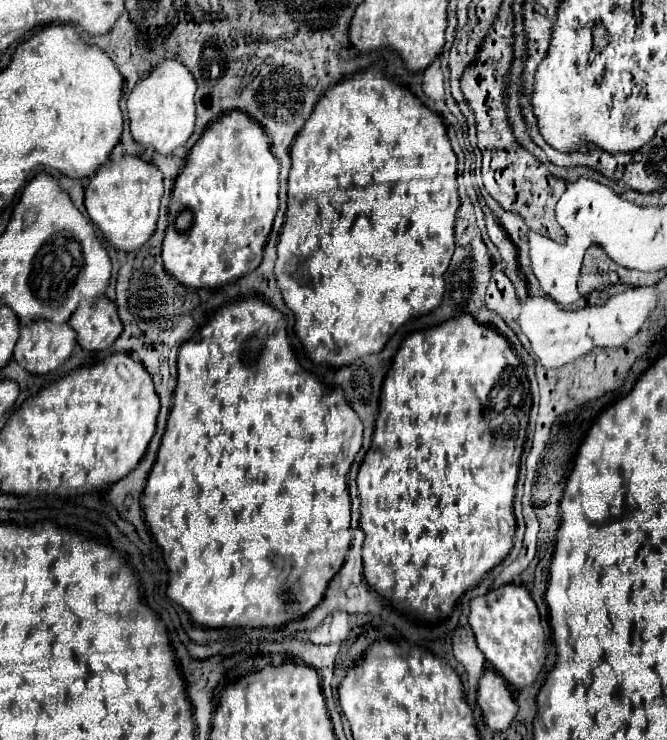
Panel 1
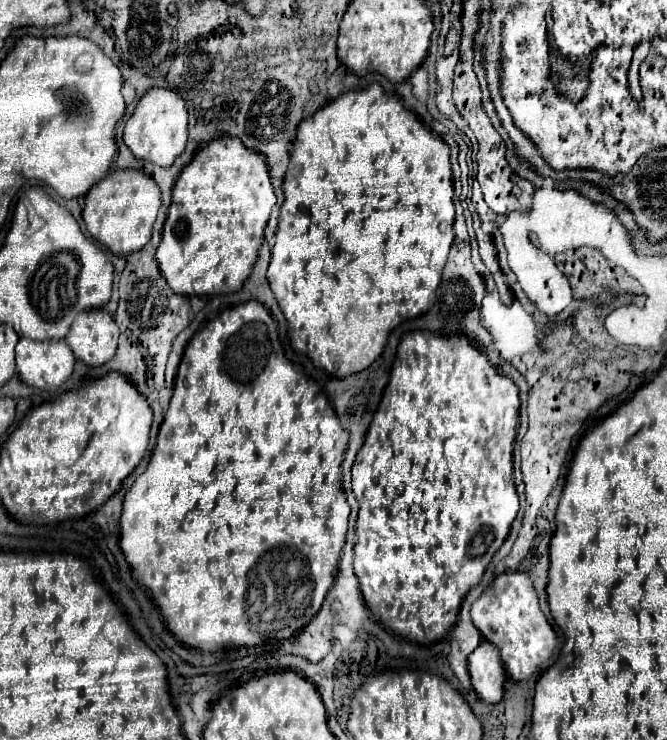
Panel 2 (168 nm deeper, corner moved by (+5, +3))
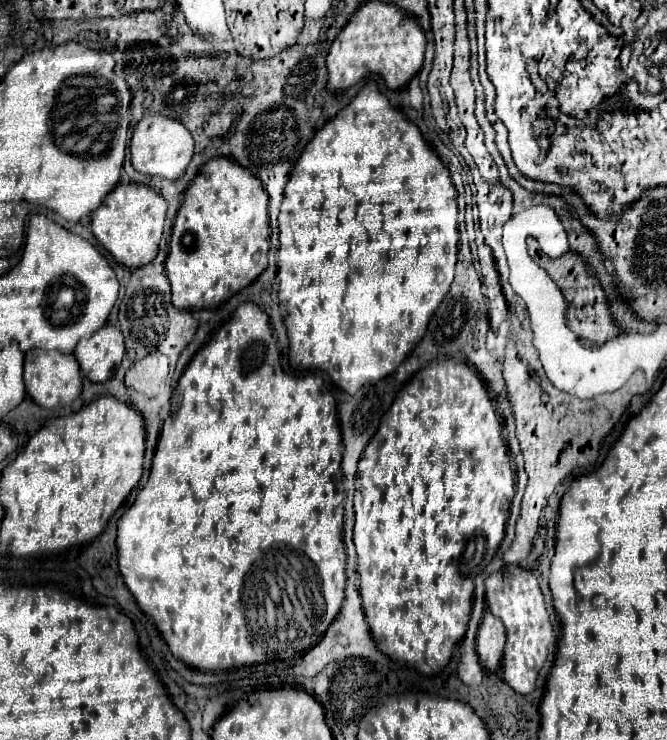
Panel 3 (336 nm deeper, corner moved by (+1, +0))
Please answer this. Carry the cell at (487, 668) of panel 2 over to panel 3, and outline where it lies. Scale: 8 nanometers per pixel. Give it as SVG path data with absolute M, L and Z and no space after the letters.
M486 610L478 630L478 656L482 658L482 666L488 672L494 672L500 666L504 640L506 640L506 628L502 620Z

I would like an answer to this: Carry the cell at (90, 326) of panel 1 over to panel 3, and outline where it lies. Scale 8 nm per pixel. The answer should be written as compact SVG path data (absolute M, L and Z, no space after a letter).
M106 324L94 336L82 338L74 356L88 380L106 382L124 358L124 338L120 328Z

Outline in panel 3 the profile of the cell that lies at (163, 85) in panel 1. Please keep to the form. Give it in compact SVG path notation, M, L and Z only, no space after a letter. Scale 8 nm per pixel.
M146 114L134 128L134 134L130 140L130 156L132 156L134 170L142 174L176 180L186 172L192 160L192 154L194 154L192 134L178 120L164 118L160 114Z

